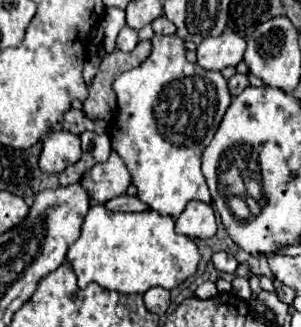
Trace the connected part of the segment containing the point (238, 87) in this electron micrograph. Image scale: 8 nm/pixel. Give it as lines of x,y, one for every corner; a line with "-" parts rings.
236,73
234,77
230,77
228,79
228,89
230,89
230,93
232,93
232,97
236,97
242,89
246,89
250,83
248,83
248,75
240,75
240,73

